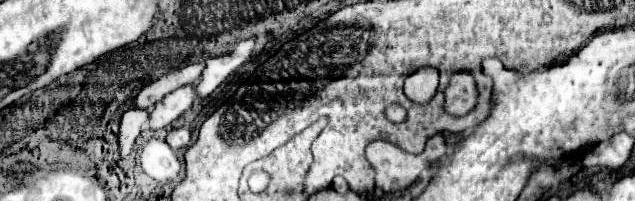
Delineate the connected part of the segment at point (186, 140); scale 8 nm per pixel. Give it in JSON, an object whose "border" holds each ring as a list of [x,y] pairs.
{"border":[[[176,128],[176,130],[170,130],[168,136],[166,136],[166,142],[170,144],[172,150],[186,148],[186,146],[191,143],[191,132],[188,128]]]}

